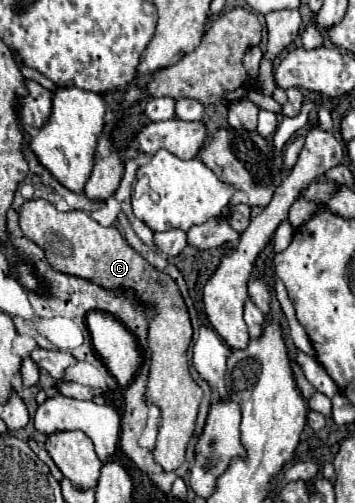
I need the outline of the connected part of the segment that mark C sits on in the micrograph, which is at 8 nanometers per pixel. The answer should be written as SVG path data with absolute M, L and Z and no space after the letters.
M27 200L19 210L19 222L23 234L45 252L47 262L57 272L89 278L89 282L97 282L97 286L105 286L105 290L129 290L139 304L155 308L155 318L147 328L151 364L145 390L145 398L161 410L161 426L157 430L153 458L165 472L177 470L185 462L185 450L195 432L197 410L203 398L203 390L189 374L187 348L193 328L177 284L171 276L161 274L141 258L115 226L101 226L85 212L59 212L47 200Z

